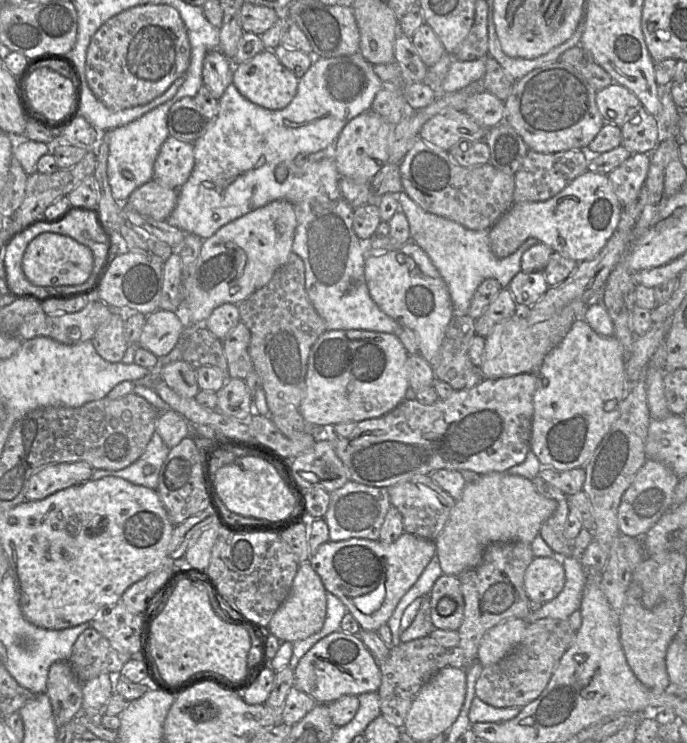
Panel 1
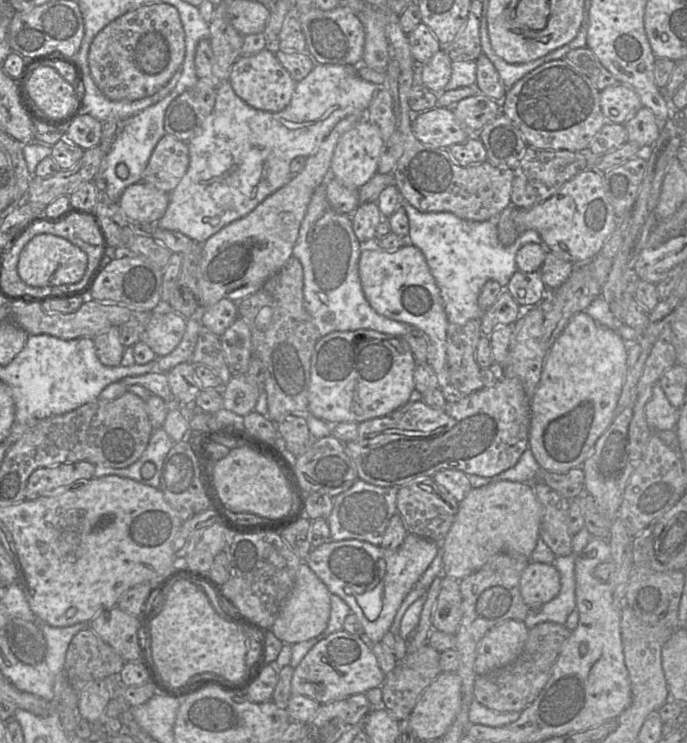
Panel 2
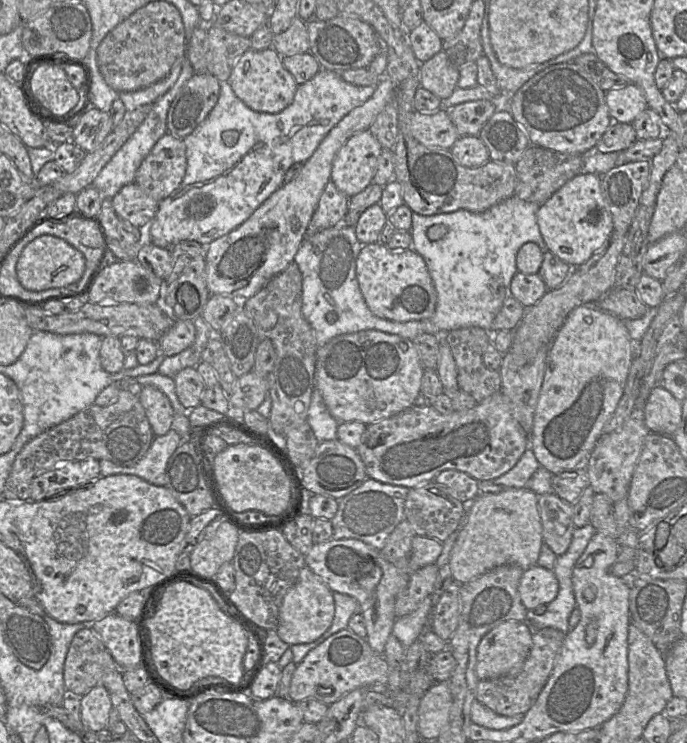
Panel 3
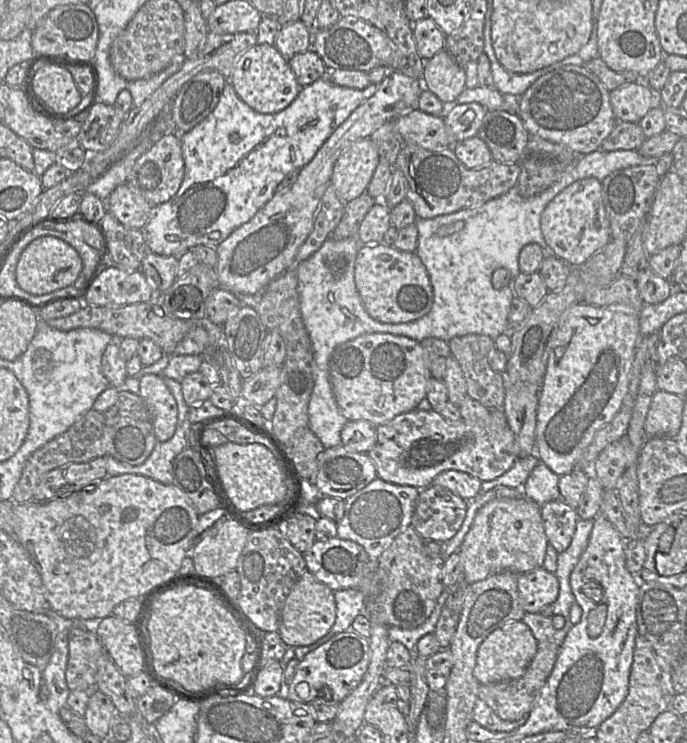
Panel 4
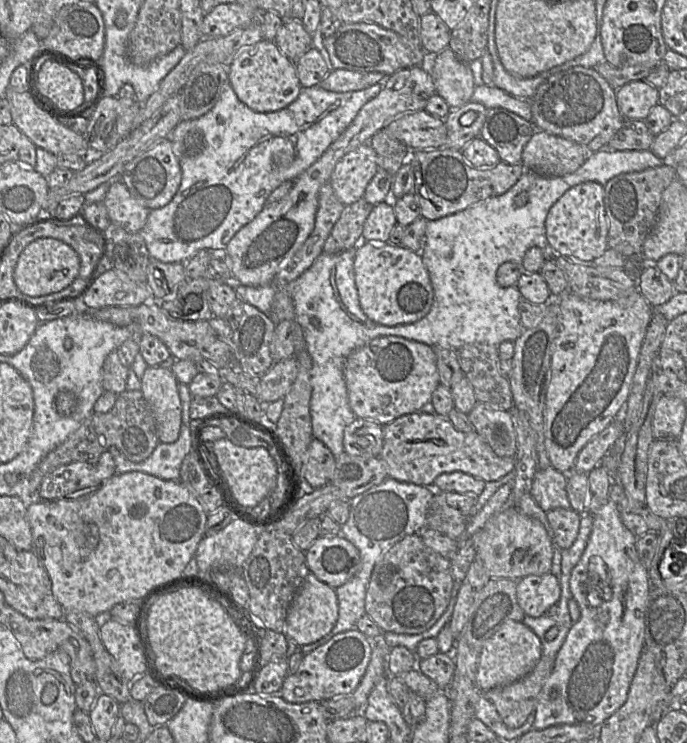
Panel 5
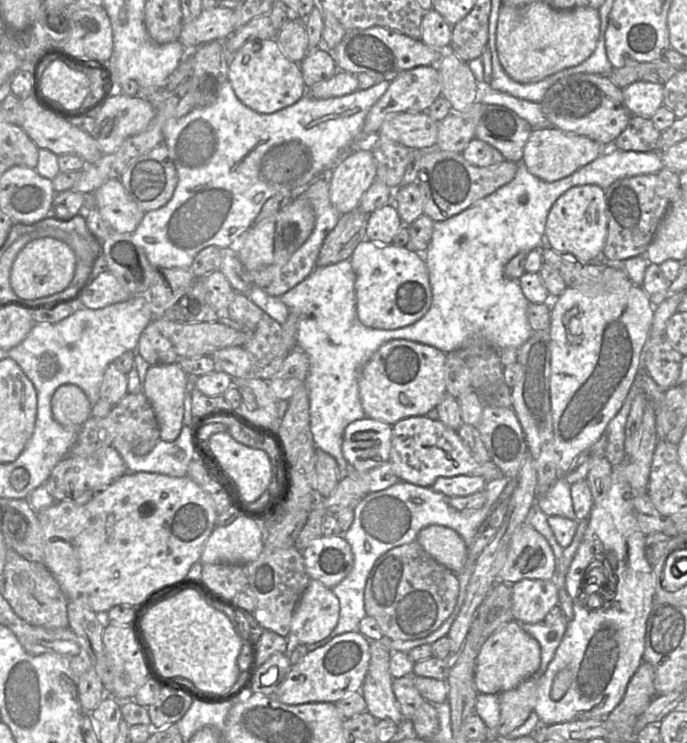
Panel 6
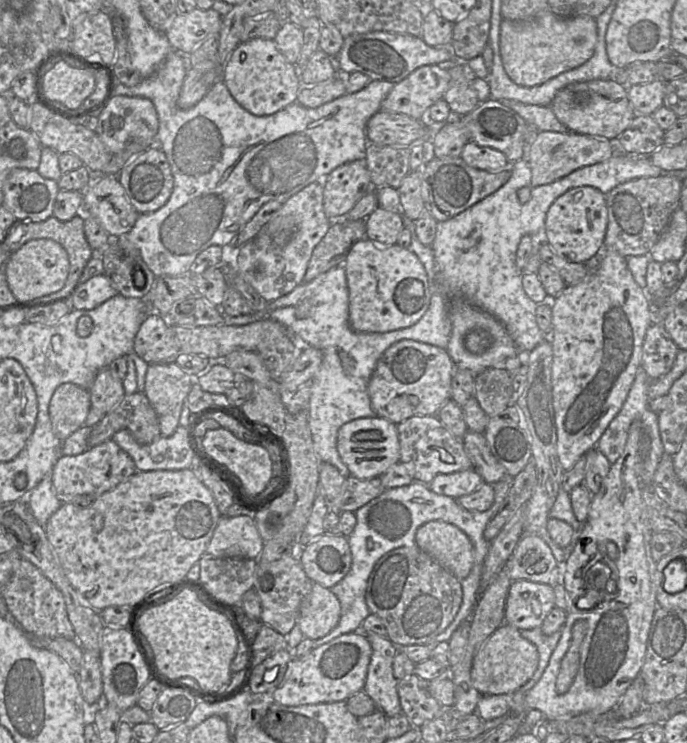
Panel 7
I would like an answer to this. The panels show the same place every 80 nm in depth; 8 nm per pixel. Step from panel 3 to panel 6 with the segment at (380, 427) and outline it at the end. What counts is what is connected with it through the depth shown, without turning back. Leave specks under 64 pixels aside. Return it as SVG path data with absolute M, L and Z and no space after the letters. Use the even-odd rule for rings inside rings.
M426 415L411 416L392 425L389 462L401 481L422 487L432 487L438 477L481 476L488 482L503 476L493 461L477 462L457 431Z

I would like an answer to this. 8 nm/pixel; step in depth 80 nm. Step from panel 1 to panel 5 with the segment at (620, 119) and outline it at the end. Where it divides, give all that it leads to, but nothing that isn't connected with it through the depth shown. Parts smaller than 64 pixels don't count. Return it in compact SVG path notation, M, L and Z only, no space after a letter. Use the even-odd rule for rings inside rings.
M646 80L632 81L616 90L616 101L625 120L645 120L651 109L659 103L659 89Z

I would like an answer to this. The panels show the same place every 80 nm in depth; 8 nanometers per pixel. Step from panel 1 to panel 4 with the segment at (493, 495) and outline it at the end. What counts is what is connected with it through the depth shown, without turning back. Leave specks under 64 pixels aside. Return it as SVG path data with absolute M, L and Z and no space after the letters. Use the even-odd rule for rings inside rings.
M526 496L496 498L480 508L458 550L466 583L481 581L501 572L523 574L543 566L548 540L541 506Z

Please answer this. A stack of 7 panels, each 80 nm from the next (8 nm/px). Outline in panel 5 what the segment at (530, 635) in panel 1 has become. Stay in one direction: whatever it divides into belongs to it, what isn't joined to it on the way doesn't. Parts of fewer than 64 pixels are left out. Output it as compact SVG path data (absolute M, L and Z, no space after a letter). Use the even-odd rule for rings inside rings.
M541 655L534 669L523 678L482 691L482 695L494 704L507 727L521 727L530 713L535 712L538 695L554 668L555 660Z

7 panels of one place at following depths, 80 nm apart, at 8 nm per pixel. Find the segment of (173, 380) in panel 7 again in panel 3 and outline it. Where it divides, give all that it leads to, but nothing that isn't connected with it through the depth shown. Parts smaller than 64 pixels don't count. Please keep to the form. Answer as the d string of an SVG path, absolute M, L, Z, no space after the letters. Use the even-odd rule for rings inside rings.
M141 385L140 401L155 436L162 436L171 429L175 411L167 395L151 385Z

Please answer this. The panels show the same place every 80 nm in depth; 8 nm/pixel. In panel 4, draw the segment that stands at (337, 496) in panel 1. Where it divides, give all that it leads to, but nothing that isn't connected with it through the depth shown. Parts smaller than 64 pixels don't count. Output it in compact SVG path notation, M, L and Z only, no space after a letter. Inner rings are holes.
M375 478L371 483L345 500L343 518L337 523L337 537L361 545L373 560L391 545L410 525L420 489L398 485Z

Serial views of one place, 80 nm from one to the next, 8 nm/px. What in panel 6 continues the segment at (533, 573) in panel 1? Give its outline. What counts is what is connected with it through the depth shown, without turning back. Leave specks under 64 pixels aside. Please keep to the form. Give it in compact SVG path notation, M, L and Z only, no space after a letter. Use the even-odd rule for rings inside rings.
M522 579L512 584L514 620L531 624L542 622L550 609L558 605L559 586L556 579Z

